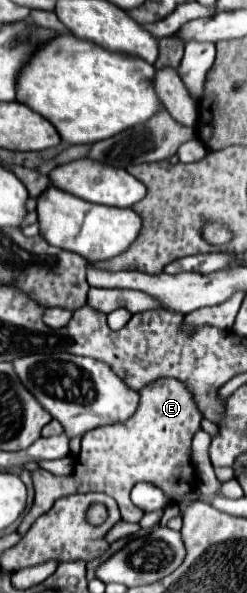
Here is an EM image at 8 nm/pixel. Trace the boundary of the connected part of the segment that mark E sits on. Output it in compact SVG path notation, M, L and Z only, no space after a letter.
M159 378L143 386L139 396L141 400L137 412L131 418L125 422L99 426L83 436L83 448L71 476L53 476L41 468L33 472L35 502L29 514L25 514L17 530L19 534L25 534L29 526L43 512L47 512L57 498L67 494L105 492L117 500L123 520L139 522L143 510L139 510L129 498L129 492L137 482L149 480L151 484L163 488L171 502L177 502L181 494L195 486L195 468L191 462L187 462L187 450L191 450L191 438L201 428L203 416L199 414L191 392L175 378Z

